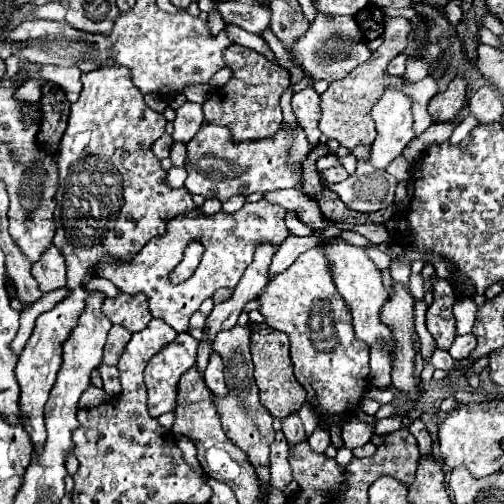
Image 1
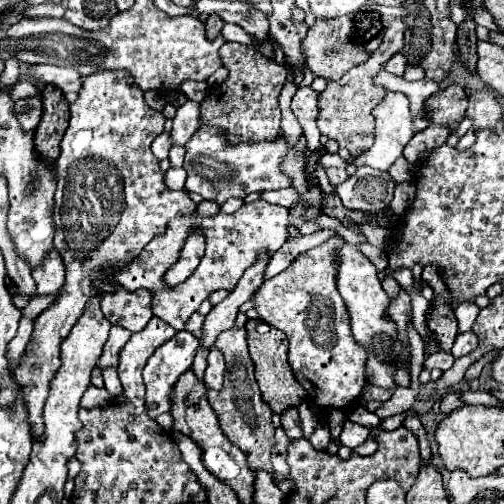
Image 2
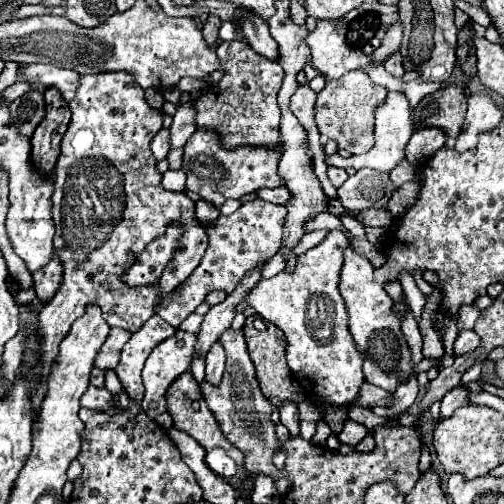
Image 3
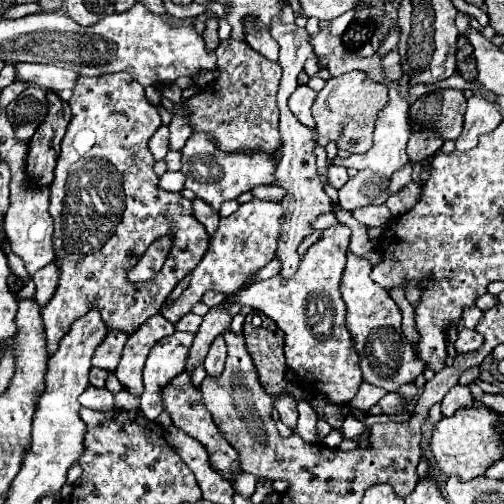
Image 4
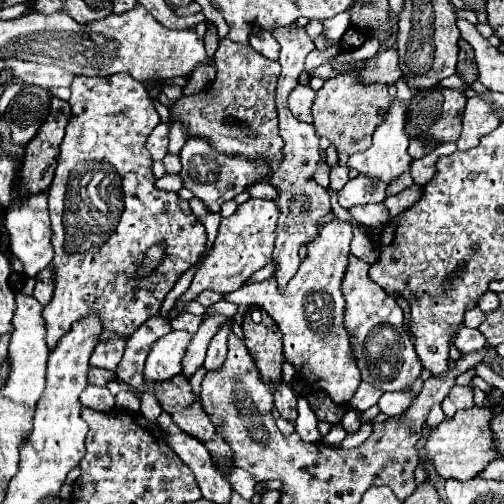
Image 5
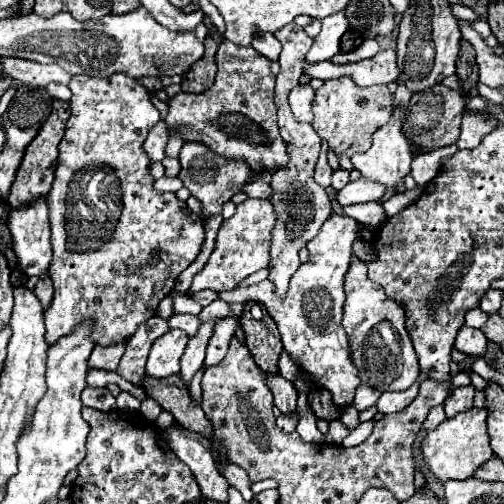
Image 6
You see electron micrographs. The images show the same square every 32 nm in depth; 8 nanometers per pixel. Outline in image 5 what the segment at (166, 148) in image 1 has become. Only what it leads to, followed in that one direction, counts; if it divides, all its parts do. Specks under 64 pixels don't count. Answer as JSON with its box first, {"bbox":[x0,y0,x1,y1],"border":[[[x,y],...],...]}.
{"bbox":[146,122,168,160],"border":[[[160,122],[152,134],[146,140],[146,150],[150,152],[152,160],[162,160],[166,156],[166,146],[168,146],[168,124]]]}

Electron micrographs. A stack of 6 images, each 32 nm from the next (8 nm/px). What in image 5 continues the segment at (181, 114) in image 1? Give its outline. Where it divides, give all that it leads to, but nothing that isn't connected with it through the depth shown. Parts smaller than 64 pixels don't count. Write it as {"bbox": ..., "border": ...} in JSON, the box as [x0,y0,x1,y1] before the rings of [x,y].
{"bbox":[168,122,186,154],"border":[[[180,122],[170,124],[170,144],[168,144],[168,154],[178,154],[186,142],[186,128]]]}

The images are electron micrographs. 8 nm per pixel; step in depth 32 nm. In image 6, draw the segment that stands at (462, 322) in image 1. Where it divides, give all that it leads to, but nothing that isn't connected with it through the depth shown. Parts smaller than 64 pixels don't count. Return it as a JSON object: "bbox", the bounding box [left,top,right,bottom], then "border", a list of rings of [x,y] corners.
{"bbox":[466,308,488,328],"border":[[[474,308],[474,310],[468,310],[466,312],[466,326],[474,326],[474,328],[482,328],[488,320],[488,314],[482,312],[480,308]]]}

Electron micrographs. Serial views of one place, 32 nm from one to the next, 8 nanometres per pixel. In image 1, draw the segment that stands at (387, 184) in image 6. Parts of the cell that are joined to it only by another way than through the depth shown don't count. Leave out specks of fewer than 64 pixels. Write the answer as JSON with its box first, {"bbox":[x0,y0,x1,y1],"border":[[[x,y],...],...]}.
{"bbox":[368,88,414,170],"border":[[[386,88],[382,98],[372,108],[372,118],[376,122],[376,140],[372,144],[368,164],[374,168],[384,170],[414,138],[410,106],[412,100],[404,92]]]}

